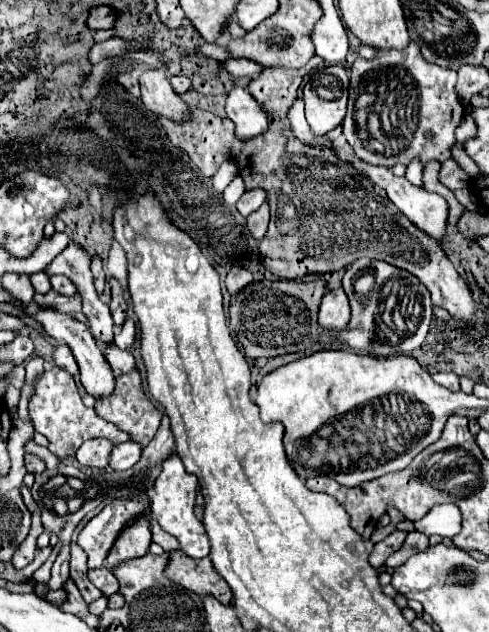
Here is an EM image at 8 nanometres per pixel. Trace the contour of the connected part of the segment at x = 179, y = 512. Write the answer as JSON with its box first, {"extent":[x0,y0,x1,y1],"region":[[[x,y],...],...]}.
{"extent":[150,454,210,558],"region":[[[172,454],[168,460],[164,460],[162,464],[162,472],[156,478],[154,490],[152,490],[152,500],[150,500],[150,510],[154,514],[154,518],[158,520],[160,528],[168,534],[172,534],[178,544],[180,550],[190,556],[190,558],[204,558],[210,553],[210,544],[208,544],[208,536],[204,532],[202,522],[194,516],[194,498],[196,498],[196,486],[198,480],[194,474],[188,474],[182,466],[182,460]]]}

